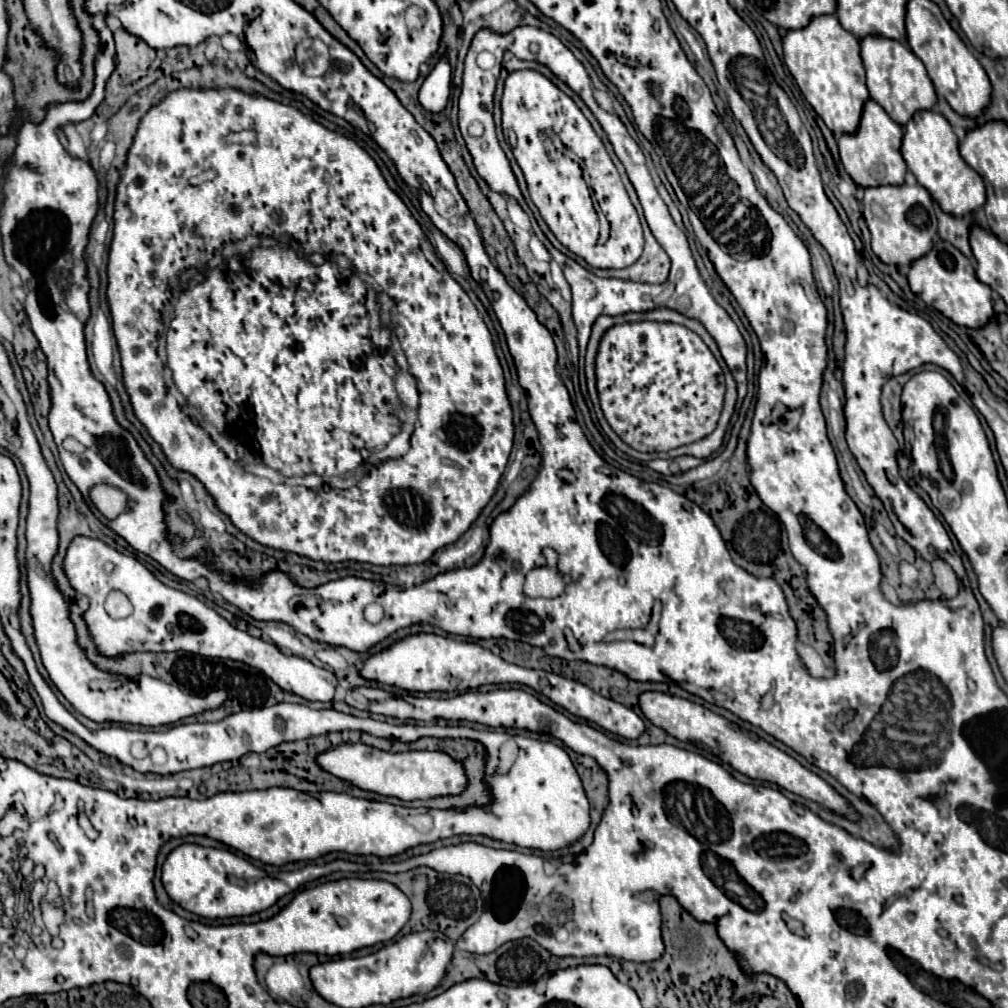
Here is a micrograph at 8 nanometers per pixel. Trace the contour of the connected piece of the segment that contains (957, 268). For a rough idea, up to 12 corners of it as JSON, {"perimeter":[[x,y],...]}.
{"perimeter":[[951,242],[911,262],[915,296],[955,324],[993,316],[991,288]]}

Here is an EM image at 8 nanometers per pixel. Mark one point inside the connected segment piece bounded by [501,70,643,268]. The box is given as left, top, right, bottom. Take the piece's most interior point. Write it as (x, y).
(555, 143)

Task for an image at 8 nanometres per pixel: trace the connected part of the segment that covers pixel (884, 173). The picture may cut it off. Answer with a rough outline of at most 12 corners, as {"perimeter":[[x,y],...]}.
{"perimeter":[[875,100],[857,132],[841,162],[863,188],[903,184],[901,124]]}

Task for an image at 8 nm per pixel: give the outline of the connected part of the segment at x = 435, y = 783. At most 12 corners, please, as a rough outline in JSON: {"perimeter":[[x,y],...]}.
{"perimeter":[[339,744],[323,770],[401,800],[463,794],[465,770],[441,750]]}

